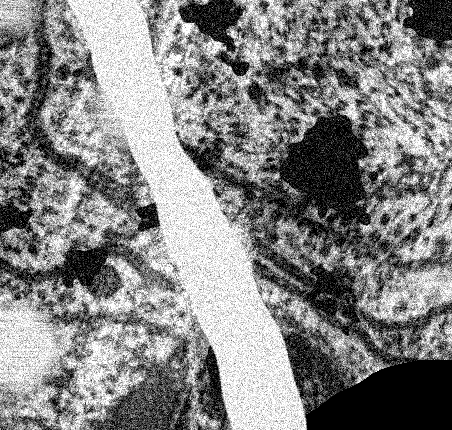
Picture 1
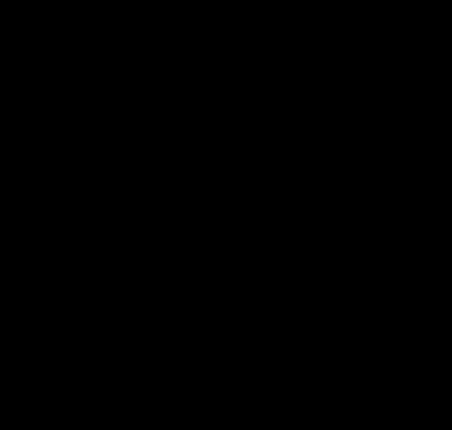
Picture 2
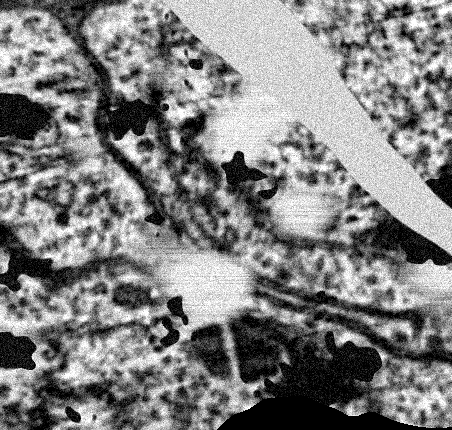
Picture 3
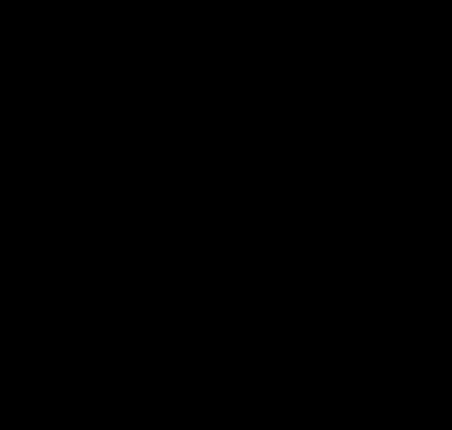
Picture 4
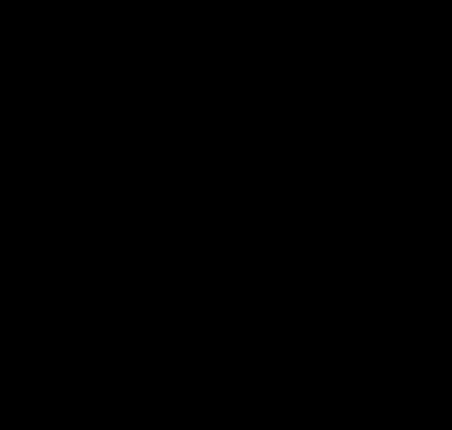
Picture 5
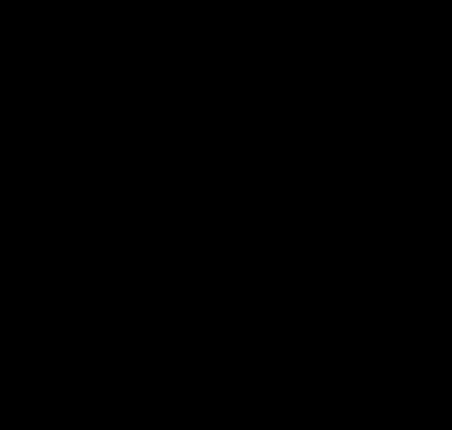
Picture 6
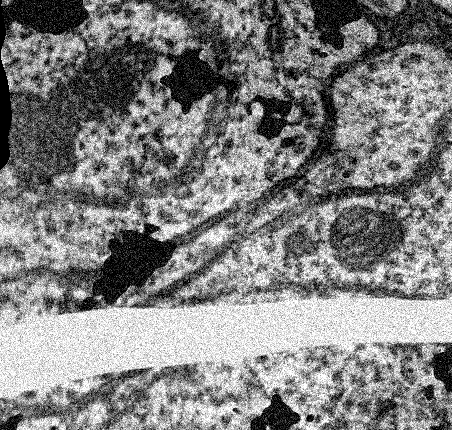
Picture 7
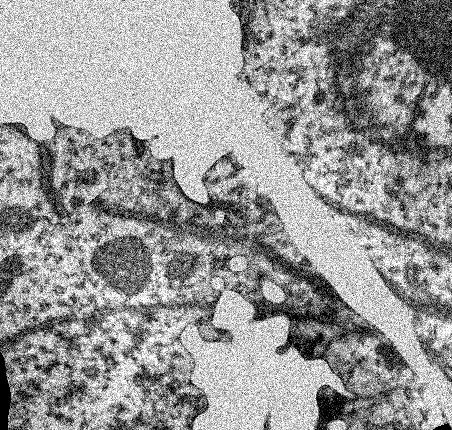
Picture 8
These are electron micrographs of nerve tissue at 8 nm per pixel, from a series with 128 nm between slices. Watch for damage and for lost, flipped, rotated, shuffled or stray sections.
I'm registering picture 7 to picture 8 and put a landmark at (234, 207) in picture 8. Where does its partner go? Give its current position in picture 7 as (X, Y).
(258, 194)

